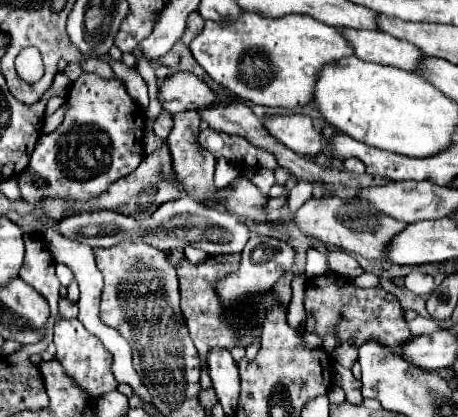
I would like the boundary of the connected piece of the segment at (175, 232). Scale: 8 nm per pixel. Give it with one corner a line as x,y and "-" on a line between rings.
180,197
176,201
164,203
148,217
128,217
116,211
94,211
94,213
82,213
62,219
60,227
64,237
84,235
86,239
94,241
94,247
112,247
126,239
142,239
162,251
168,249
184,249
186,245
194,245
202,249
206,255
232,255
240,253
244,245
250,239
250,229
238,221
234,215
226,215
222,207
206,207
190,197

